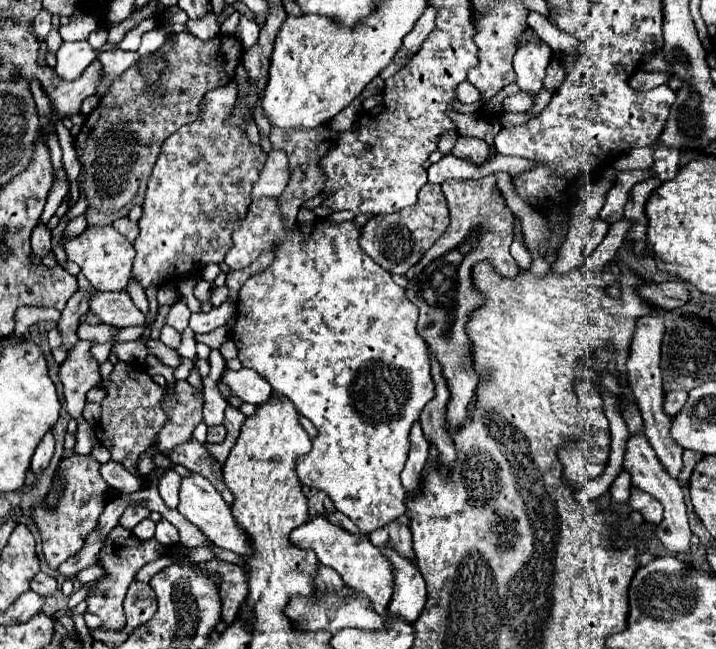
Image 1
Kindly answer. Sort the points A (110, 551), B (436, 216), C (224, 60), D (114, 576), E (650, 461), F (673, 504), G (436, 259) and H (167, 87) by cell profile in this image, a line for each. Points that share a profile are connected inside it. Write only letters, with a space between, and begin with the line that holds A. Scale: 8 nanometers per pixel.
A D
B
C H
E F
G

